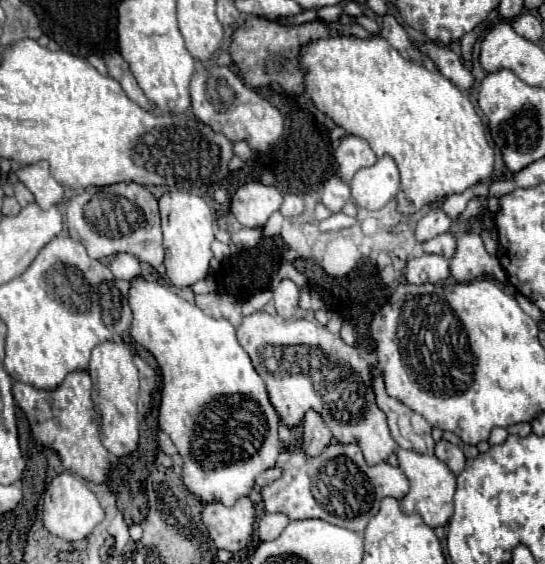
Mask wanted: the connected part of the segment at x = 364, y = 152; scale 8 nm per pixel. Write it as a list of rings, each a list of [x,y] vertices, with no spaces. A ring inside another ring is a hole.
[[[356,135],[342,137],[338,149],[334,151],[334,159],[338,163],[338,173],[344,181],[350,181],[358,169],[376,163],[376,155],[370,149],[370,143]]]

